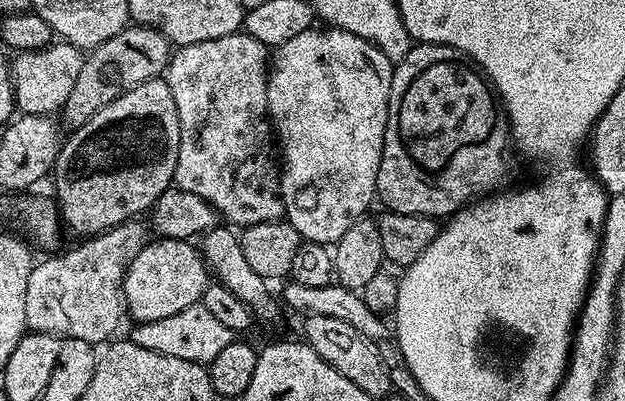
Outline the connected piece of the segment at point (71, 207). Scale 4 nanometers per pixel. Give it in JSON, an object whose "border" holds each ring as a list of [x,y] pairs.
{"border":[[[168,80],[144,81],[139,83],[139,87],[131,87],[131,91],[119,95],[111,103],[107,103],[102,109],[95,111],[95,115],[91,115],[91,119],[87,119],[87,123],[83,123],[68,135],[70,137],[66,136],[64,138],[61,149],[57,152],[57,161],[53,165],[51,174],[54,189],[52,192],[55,194],[55,200],[59,206],[59,216],[68,232],[70,229],[73,233],[85,233],[81,235],[96,235],[106,233],[108,229],[113,229],[116,225],[122,225],[125,221],[140,218],[142,215],[148,214],[159,199],[159,195],[163,195],[163,191],[167,191],[174,184],[175,159],[179,155],[179,111],[175,111],[175,99],[171,95]]]}

